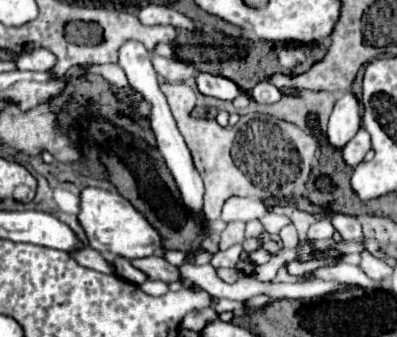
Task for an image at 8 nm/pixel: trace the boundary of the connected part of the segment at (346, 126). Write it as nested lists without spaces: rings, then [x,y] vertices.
[[[346,92],[342,98],[338,98],[338,102],[334,104],[334,110],[330,114],[328,130],[326,130],[328,144],[332,148],[344,148],[358,132],[360,120],[362,120],[362,116],[360,116],[358,100],[352,92]]]

